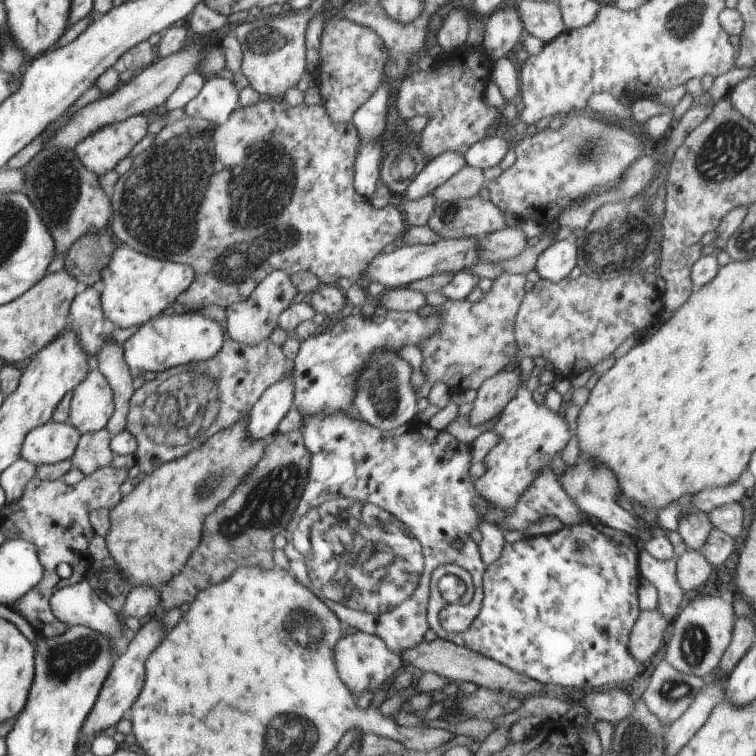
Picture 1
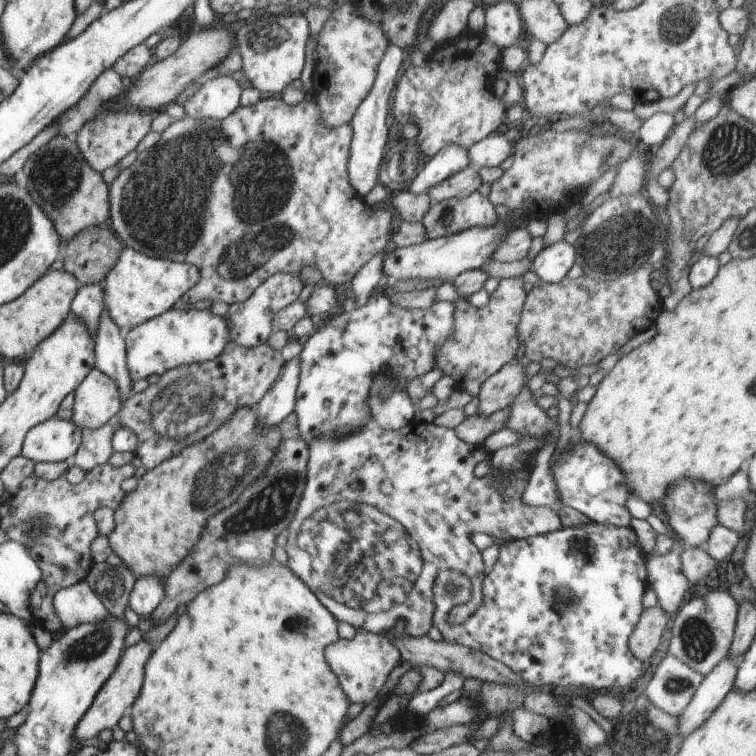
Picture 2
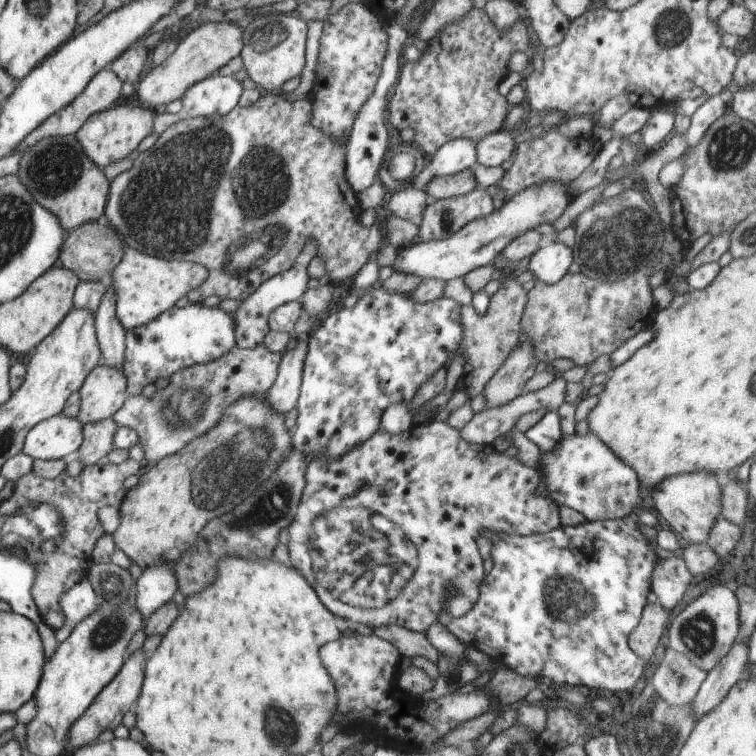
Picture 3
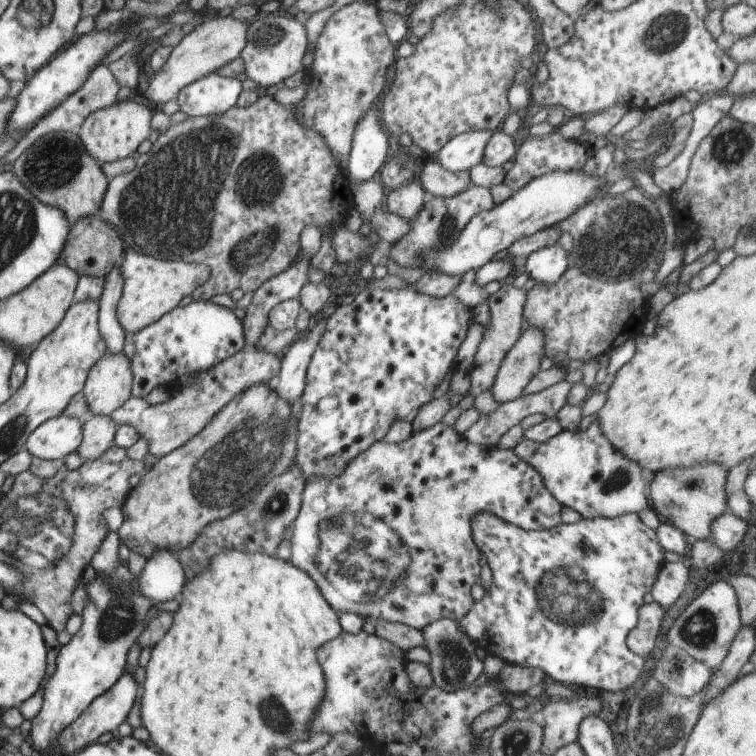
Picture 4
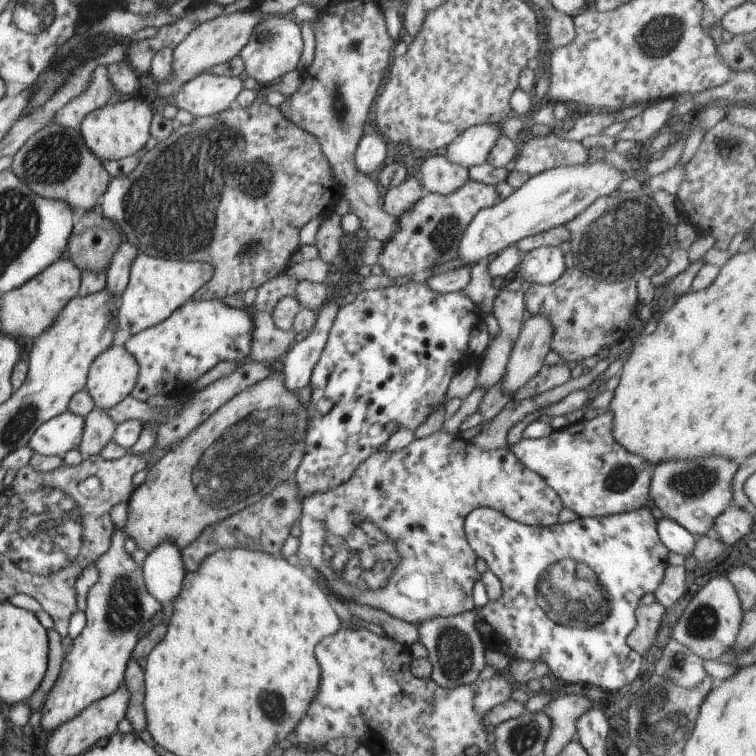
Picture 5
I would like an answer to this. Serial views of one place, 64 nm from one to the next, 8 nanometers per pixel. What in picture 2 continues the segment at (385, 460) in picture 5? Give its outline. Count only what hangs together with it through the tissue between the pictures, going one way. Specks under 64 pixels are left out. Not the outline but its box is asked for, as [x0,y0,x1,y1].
[285,421,563,638]

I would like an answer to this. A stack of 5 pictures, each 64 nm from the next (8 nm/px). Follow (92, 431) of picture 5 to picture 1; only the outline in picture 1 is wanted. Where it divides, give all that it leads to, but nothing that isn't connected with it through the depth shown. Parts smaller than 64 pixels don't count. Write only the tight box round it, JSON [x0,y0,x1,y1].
[70,427,115,477]

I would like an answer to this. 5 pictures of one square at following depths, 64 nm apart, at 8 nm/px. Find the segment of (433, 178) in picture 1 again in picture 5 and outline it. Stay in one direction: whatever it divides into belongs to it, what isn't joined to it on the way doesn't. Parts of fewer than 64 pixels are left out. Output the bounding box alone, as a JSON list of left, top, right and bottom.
[446,123,501,169]

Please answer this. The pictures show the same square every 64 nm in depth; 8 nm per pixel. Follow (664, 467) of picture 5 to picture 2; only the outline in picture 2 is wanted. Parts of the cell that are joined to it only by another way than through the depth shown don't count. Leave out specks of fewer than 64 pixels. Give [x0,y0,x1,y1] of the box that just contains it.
[661,480,719,547]

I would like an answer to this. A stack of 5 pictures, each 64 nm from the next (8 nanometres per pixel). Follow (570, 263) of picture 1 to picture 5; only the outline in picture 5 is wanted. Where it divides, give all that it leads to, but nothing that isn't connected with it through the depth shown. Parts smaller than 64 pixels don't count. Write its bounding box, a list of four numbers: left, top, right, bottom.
[520,246,567,285]

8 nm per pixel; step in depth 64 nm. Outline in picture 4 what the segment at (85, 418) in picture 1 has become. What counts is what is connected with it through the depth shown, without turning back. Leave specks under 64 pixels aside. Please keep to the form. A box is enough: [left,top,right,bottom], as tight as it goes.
[82,351,132,417]

